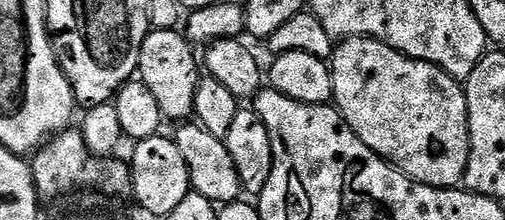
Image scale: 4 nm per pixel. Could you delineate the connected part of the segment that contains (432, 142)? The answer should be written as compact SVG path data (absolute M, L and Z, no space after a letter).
M352 35L350 39L345 39L334 44L335 56L329 59L329 70L331 72L331 99L333 106L343 120L349 125L349 129L357 136L365 146L382 159L387 160L392 167L408 175L416 183L424 183L430 187L454 188L460 182L464 168L467 167L467 150L470 148L469 135L467 133L467 96L460 80L454 79L448 71L442 71L439 67L433 66L420 59L411 59L407 55L402 55L399 51L394 51L389 45L385 45L376 39L363 39L360 35Z

